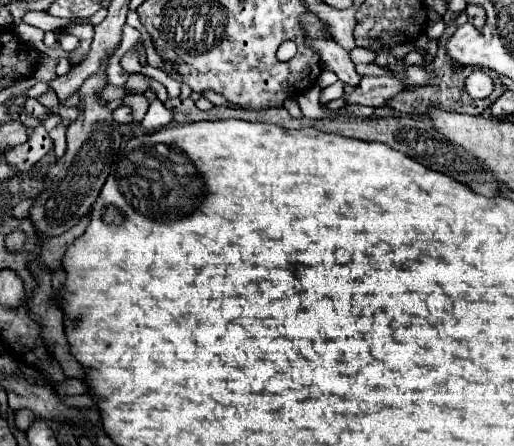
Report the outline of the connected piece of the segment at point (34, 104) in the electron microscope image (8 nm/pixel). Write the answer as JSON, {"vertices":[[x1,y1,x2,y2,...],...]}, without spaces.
{"vertices":[[31,99,31,103,25,105,25,115,27,115,27,117,35,117,35,119,39,119,39,117,49,115,49,113,51,113,51,109,43,107,37,99]]}

